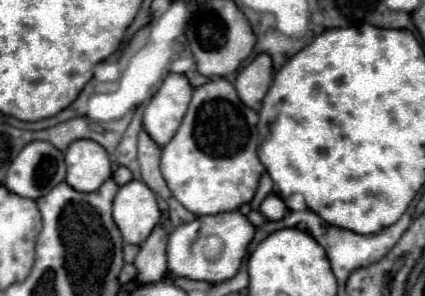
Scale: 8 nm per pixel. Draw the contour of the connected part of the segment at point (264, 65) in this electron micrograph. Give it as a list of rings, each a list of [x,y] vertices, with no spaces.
[[[261,53],[253,63],[249,63],[247,67],[243,67],[235,79],[235,89],[237,95],[241,97],[241,101],[253,109],[259,111],[261,109],[261,101],[271,85],[273,79],[273,65],[271,65],[271,57]]]

